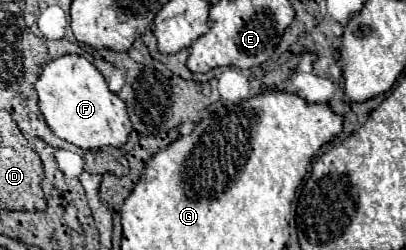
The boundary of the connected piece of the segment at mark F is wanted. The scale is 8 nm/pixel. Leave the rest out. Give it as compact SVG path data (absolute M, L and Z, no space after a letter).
M65 55L43 67L35 83L39 111L49 129L83 151L99 151L103 147L121 149L131 133L131 121L125 103L109 91L103 75L83 57Z

